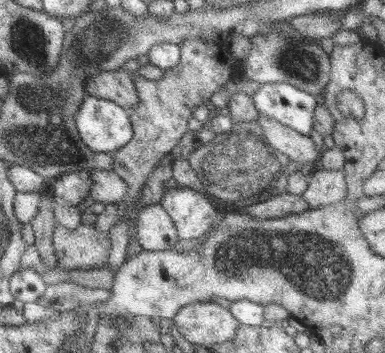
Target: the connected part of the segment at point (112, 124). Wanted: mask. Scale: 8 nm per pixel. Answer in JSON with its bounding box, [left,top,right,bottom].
[74,96,133,153]

